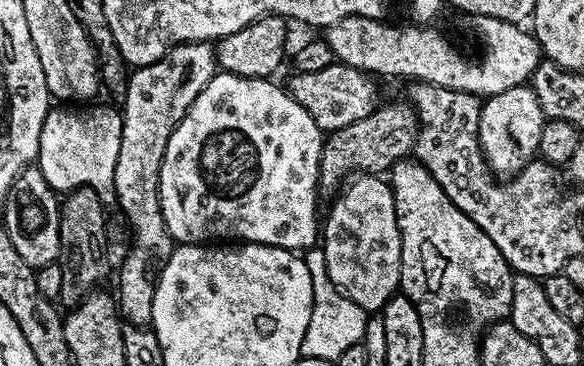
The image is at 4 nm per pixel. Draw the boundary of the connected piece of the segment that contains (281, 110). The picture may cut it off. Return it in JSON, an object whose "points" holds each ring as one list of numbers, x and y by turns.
{"points":[[218,71,217,75,207,82,207,86,195,98,191,110,175,126,171,138,167,142,167,154,163,154,163,166,159,170,159,206,163,214,163,222,167,222,167,230,177,244,209,244,210,242,244,242,246,244,266,244,290,250,308,250,319,240,319,216,317,220,317,192,319,193,319,177,321,174,321,145,323,133,315,126,315,118,295,102,284,87,272,84,272,79,256,80,243,78,230,72]]}

